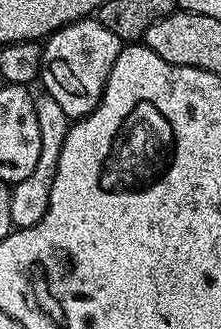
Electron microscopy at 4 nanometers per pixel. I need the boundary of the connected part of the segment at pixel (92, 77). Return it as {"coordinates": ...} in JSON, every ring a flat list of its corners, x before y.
{"coordinates":[[89,17,58,28,43,40,42,46,44,63,40,67,39,82,44,83,43,90,58,101,62,113,66,113,69,120,89,115,104,96,110,69,114,69,114,61,122,49,122,40,110,33,99,18]]}

